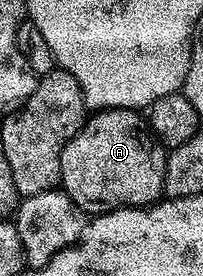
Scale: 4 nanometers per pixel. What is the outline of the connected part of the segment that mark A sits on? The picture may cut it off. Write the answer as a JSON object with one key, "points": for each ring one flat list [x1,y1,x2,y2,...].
{"points":[[102,108,93,111,62,150,60,183,66,195,86,214,113,212,119,208,146,208,164,196,166,149,155,136,145,117,130,108]]}

